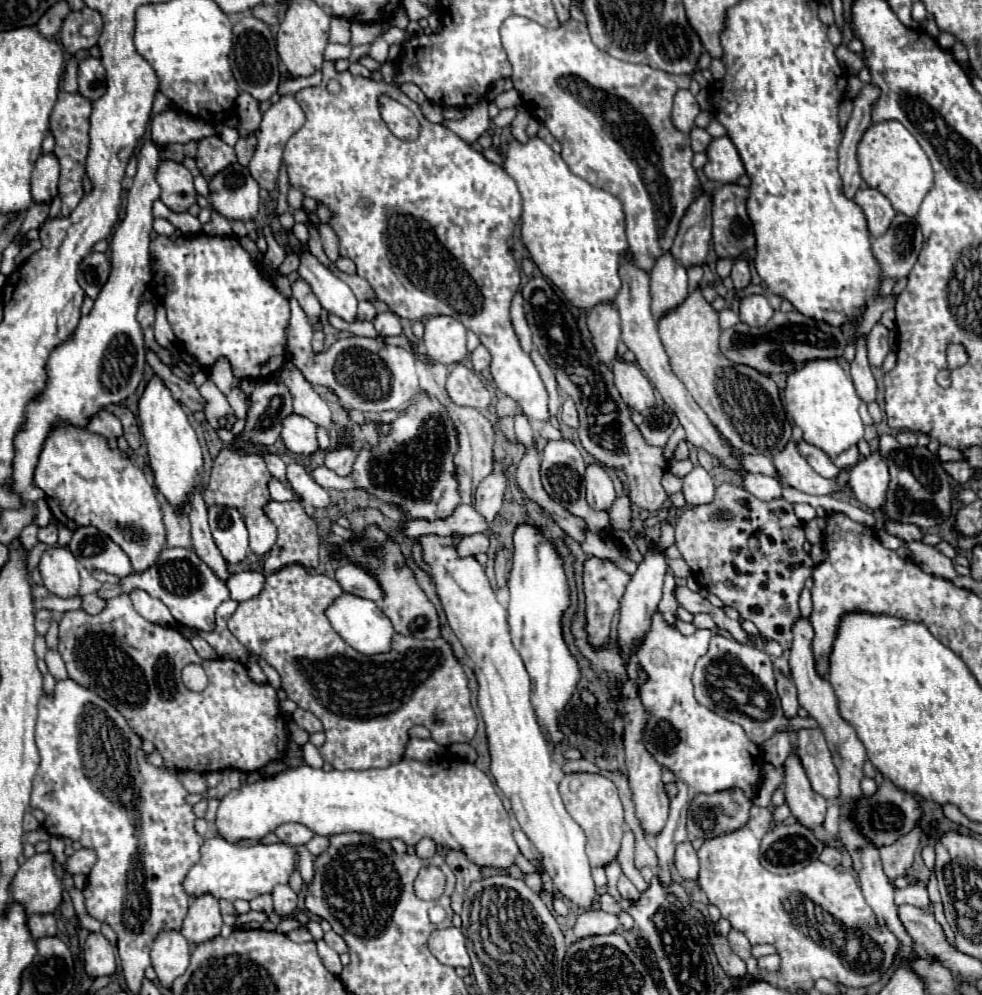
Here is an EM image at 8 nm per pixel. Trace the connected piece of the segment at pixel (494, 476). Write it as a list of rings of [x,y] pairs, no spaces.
[[[503,470],[491,472],[475,490],[475,510],[481,512],[489,522],[501,510],[503,494],[507,488],[507,474]]]

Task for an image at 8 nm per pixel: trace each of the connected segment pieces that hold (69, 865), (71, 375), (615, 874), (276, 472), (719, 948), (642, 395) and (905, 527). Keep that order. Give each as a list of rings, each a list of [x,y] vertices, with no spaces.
[[[81,848],[65,860],[65,872],[69,872],[71,876],[75,876],[75,874],[87,876],[89,870],[93,868],[93,864],[95,864],[95,852],[89,848]]]
[[[147,140],[139,152],[137,174],[127,192],[125,218],[115,228],[115,234],[111,238],[113,264],[109,280],[95,298],[91,312],[79,318],[77,330],[73,330],[69,340],[57,346],[57,350],[53,350],[53,354],[49,356],[49,362],[45,366],[47,386],[25,408],[25,422],[17,430],[13,442],[13,482],[7,486],[9,492],[17,494],[23,504],[33,504],[45,496],[45,492],[35,486],[33,472],[51,430],[59,424],[85,428],[93,414],[107,408],[109,404],[121,404],[123,400],[127,400],[129,394],[135,392],[141,382],[145,366],[145,344],[135,314],[139,308],[139,298],[151,282],[149,234],[153,230],[151,206],[161,194],[161,188],[155,180],[159,162],[159,148],[151,140]]]
[[[613,860],[609,866],[605,866],[605,870],[607,870],[607,886],[609,886],[609,892],[615,896],[615,898],[619,898],[619,892],[617,892],[617,880],[619,880],[619,876],[621,876],[621,866],[619,866],[619,862],[617,860]]]
[[[265,454],[263,460],[265,460],[267,470],[269,470],[277,480],[287,482],[287,478],[285,478],[285,464],[283,464],[283,460],[281,460],[277,454]]]
[[[711,934],[711,944],[713,944],[713,950],[717,954],[717,960],[723,968],[723,972],[729,976],[729,978],[743,978],[747,974],[747,966],[745,962],[729,948],[727,944],[727,938],[725,936],[719,936],[719,934]]]
[[[617,358],[613,364],[613,374],[615,374],[615,386],[623,402],[631,410],[643,412],[655,406],[655,388],[637,364],[623,362]]]
[[[887,522],[887,532],[895,534],[899,538],[903,538],[905,542],[921,542],[923,540],[923,532],[917,526],[911,524],[899,524],[899,522]]]

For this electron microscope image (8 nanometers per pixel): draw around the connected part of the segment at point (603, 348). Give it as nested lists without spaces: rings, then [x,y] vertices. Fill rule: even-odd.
[[[601,302],[591,308],[587,314],[587,326],[593,334],[593,346],[597,348],[597,356],[601,362],[609,364],[617,354],[617,342],[621,338],[619,312],[613,302]]]

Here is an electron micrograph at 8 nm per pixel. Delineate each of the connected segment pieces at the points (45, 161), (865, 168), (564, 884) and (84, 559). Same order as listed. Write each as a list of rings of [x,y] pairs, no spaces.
[[[53,152],[41,154],[35,162],[35,170],[31,176],[31,194],[35,202],[51,202],[57,196],[59,184],[59,162]]]
[[[885,120],[871,124],[857,146],[857,160],[863,180],[871,188],[877,188],[885,198],[889,198],[895,212],[907,216],[917,214],[923,198],[933,186],[933,170],[927,154],[901,122]]]
[[[433,534],[417,540],[423,548],[423,560],[431,570],[431,580],[447,614],[447,622],[473,662],[477,704],[485,722],[491,754],[491,776],[511,800],[513,816],[543,858],[543,866],[557,892],[577,908],[589,908],[599,894],[585,854],[585,832],[567,814],[557,782],[551,778],[551,752],[531,706],[529,674],[519,652],[511,644],[507,610],[497,602],[495,590],[477,558],[461,558],[457,554],[461,538]]]
[[[79,526],[73,532],[69,550],[87,570],[103,570],[119,578],[133,572],[129,556],[107,534],[93,526]]]

